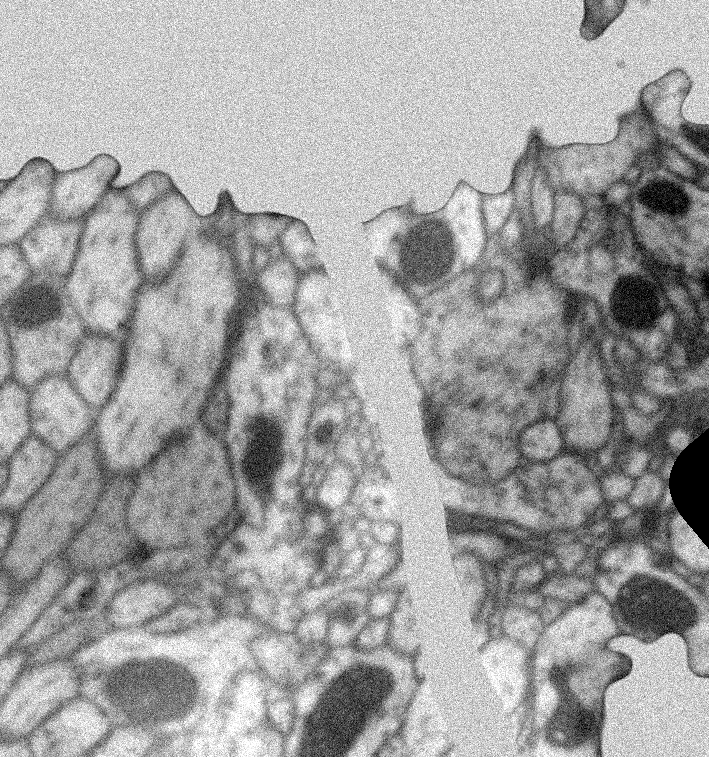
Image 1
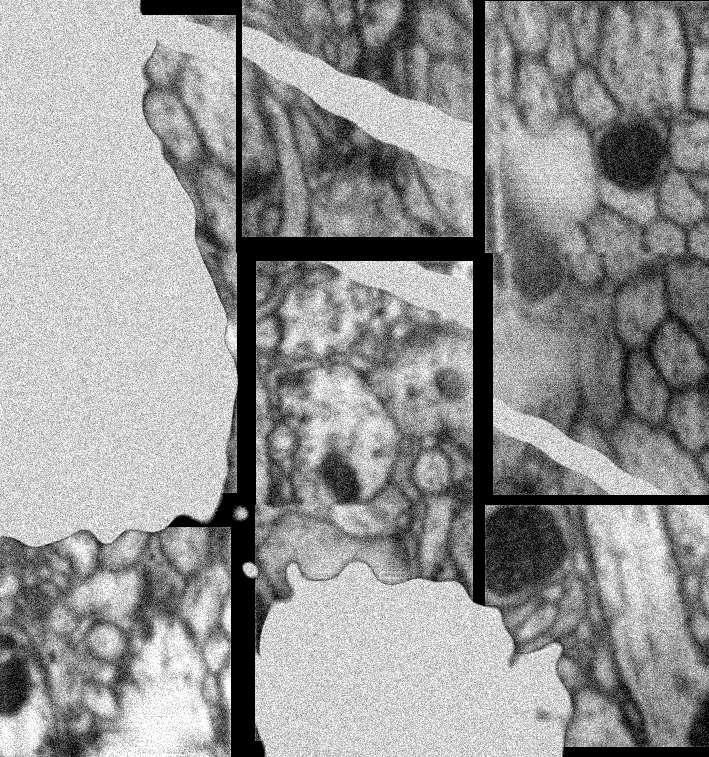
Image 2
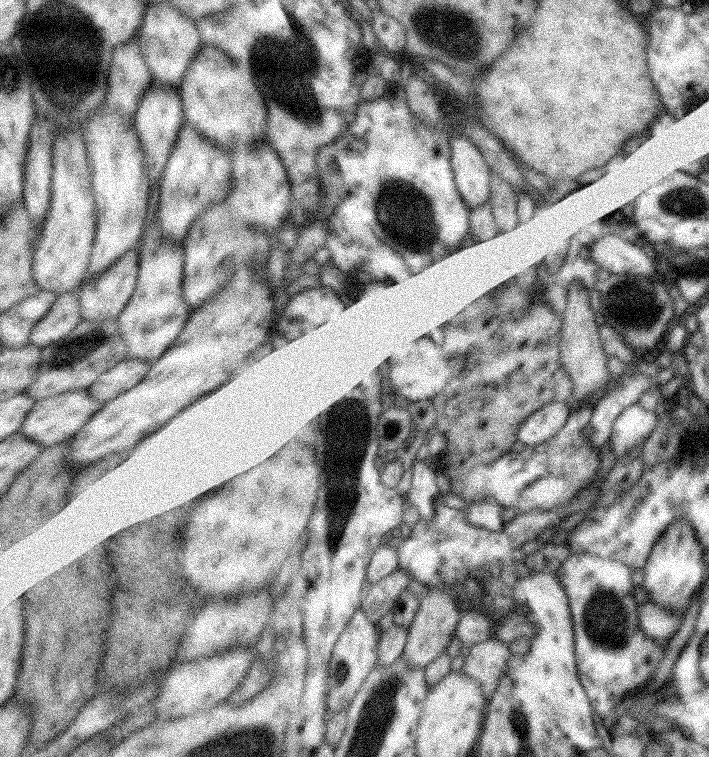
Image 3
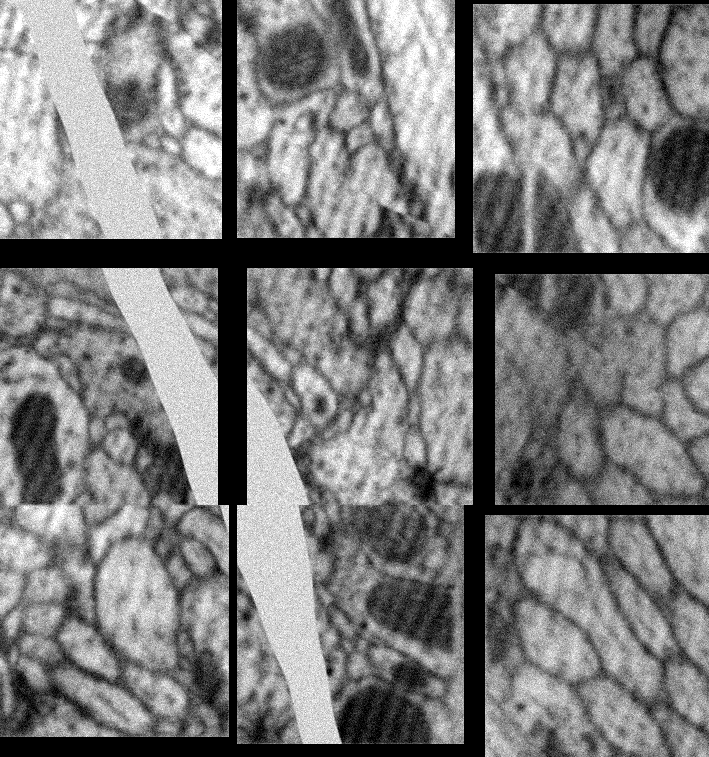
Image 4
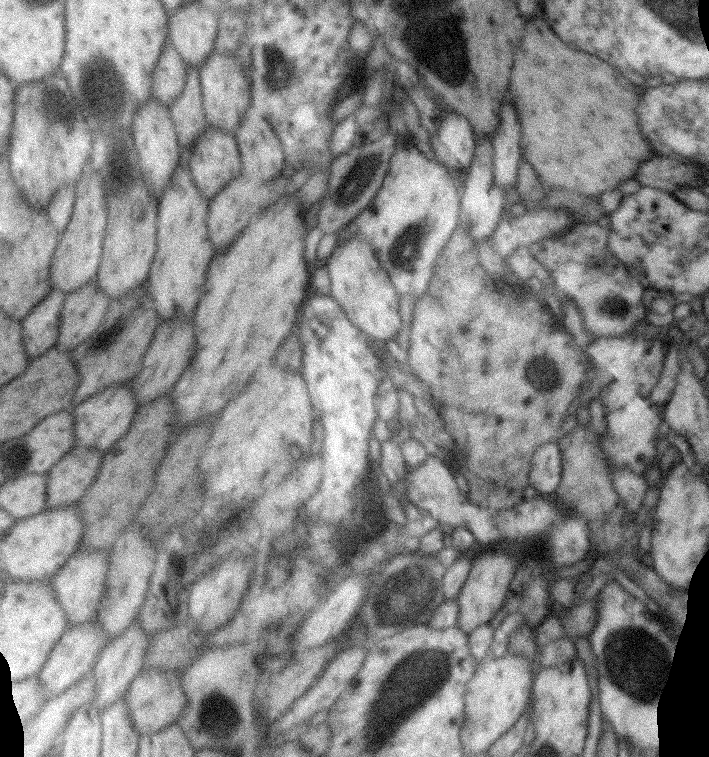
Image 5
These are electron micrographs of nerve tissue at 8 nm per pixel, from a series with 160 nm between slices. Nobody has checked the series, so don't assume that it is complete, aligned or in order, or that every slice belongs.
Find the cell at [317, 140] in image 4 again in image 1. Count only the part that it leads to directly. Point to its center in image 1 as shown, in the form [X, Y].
[434, 229]

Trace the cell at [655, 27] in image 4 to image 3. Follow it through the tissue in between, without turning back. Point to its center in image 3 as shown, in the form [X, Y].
[130, 73]

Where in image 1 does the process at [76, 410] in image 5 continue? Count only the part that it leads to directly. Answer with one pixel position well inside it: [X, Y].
[58, 411]

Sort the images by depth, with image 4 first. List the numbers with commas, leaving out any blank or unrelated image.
4, 2, 5, 1, 3

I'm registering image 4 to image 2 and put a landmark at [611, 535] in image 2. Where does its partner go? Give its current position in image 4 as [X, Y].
[400, 30]

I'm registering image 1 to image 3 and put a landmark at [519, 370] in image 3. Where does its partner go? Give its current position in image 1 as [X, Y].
[517, 378]

